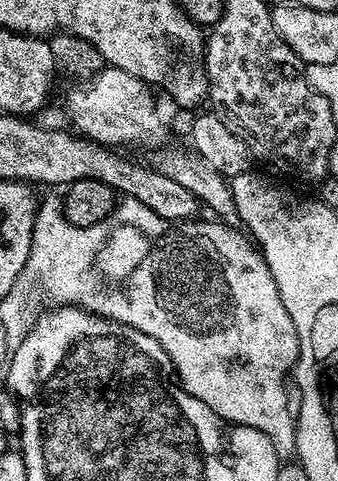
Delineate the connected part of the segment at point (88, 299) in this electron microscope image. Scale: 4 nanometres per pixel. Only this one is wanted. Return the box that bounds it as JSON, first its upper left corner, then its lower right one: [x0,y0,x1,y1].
[71,205,299,461]

